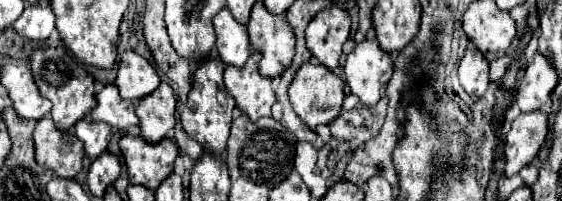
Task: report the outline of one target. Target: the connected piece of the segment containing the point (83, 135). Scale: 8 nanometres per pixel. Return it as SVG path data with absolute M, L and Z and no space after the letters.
M83 117L75 123L75 135L85 143L85 155L95 159L107 151L111 139L111 127L107 123L97 123L89 117Z

